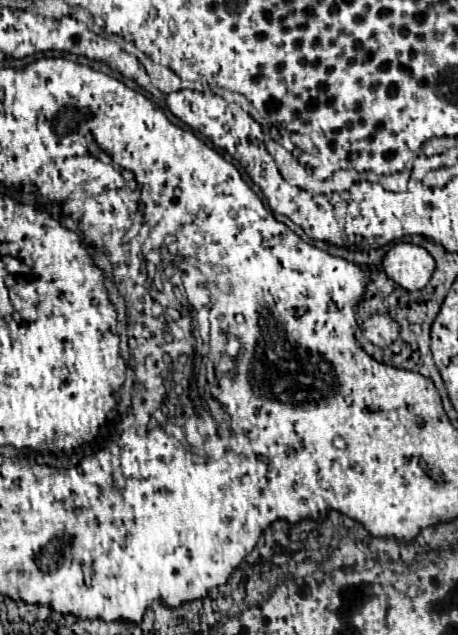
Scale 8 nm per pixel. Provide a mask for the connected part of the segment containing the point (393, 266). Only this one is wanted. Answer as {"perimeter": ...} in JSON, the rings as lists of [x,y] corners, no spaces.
{"perimeter":[[[396,244],[382,264],[386,274],[410,292],[424,288],[434,272],[434,258],[414,244]]]}

